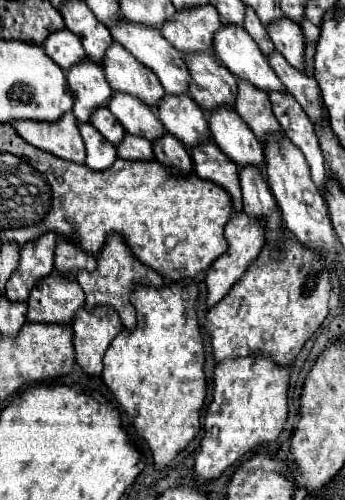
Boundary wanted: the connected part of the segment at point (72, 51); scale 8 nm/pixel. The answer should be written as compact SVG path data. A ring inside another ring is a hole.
M68 29L58 31L58 35L50 35L50 39L46 39L44 51L64 71L68 71L70 67L74 67L76 63L80 63L86 57L86 53L82 51L82 41L78 39L78 35L74 35Z

